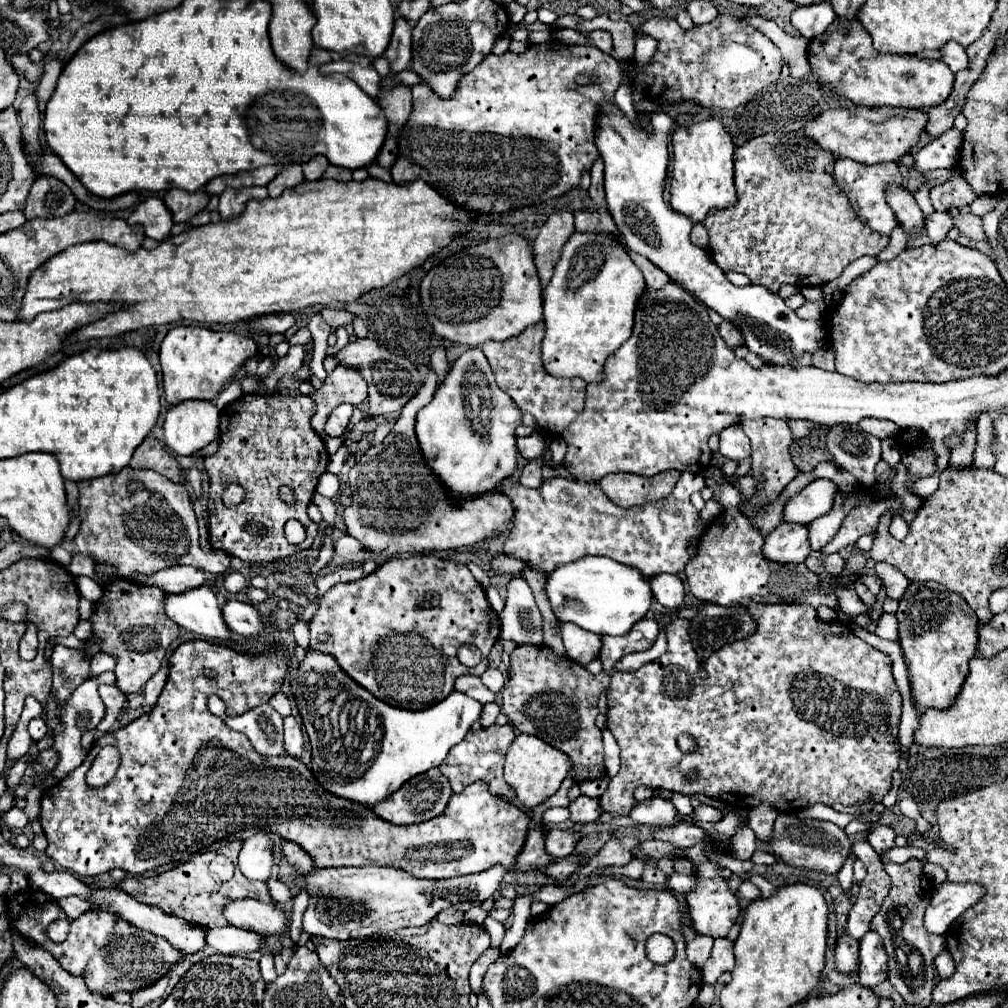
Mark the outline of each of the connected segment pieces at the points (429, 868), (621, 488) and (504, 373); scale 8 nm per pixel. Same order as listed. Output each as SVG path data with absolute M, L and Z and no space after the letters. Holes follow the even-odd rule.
M203 639L179 645L171 655L167 685L149 717L141 715L127 727L103 735L97 743L93 743L81 767L71 771L71 775L55 787L43 791L39 821L49 841L45 855L71 873L101 875L111 869L123 869L131 875L141 875L159 865L167 865L213 845L227 843L245 829L263 829L281 835L285 841L301 845L315 859L315 867L361 867L367 863L383 863L399 865L407 873L427 879L481 873L497 863L503 865L505 871L515 867L517 855L525 845L531 819L515 805L491 795L487 791L487 783L473 783L465 791L453 795L447 811L439 815L439 819L419 825L415 823L415 827L395 827L393 823L383 823L383 819L373 815L373 811L367 811L367 807L327 795L327 791L315 783L315 777L299 759L263 759L243 733L229 729L223 719L209 713L207 699L211 695L225 701L229 717L243 715L249 709L267 703L281 689L289 659L291 655L281 643L267 649L267 653L257 655L239 653L231 647L215 645ZM205 669L217 671L217 677L207 679L203 675ZM105 745L115 745L119 749L121 765L105 787L91 789L85 783L85 773Z
M669 471L651 479L643 479L637 475L607 475L599 481L603 493L619 507L635 507L643 503L657 501L665 495L669 495L679 479L679 473Z
M543 323L529 327L523 331L523 335L517 335L515 339L507 339L503 343L487 341L481 345L481 351L485 353L497 385L515 401L515 405L523 413L531 413L537 419L537 427L549 429L551 433L561 433L563 427L567 427L585 405L585 385L583 379L559 379L545 373L541 363L541 339L545 335Z

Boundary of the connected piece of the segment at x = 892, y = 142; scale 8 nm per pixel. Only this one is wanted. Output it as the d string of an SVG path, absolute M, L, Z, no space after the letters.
M847 107L829 109L809 121L803 129L805 135L815 139L823 149L829 149L835 157L855 159L859 163L875 165L883 161L899 161L917 143L927 125L927 113L923 109L903 107Z

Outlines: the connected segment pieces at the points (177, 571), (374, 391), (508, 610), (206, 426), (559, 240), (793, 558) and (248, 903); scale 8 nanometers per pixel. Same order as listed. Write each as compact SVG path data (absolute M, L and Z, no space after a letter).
M189 565L167 567L163 571L157 571L155 575L129 575L127 579L147 587L159 587L165 593L183 593L205 583L203 571Z
M355 339L335 357L341 361L343 367L355 367L367 379L371 389L367 405L373 415L397 415L423 385L423 371L409 357L391 353L389 349L379 347L373 339Z
M523 577L511 579L507 587L505 609L499 613L501 639L515 641L517 645L543 643L543 619L533 599L533 593Z
M183 401L167 411L165 443L177 455L193 455L219 437L219 409L211 401Z
M555 213L541 227L535 243L533 243L533 259L539 273L539 281L545 287L553 277L553 267L561 257L563 245L569 241L567 237L575 231L573 213Z
M781 523L765 537L763 557L773 563L805 563L811 547L807 527L797 523Z
M255 899L231 901L225 909L225 917L231 925L265 937L279 937L287 931L287 915L279 903L261 903Z

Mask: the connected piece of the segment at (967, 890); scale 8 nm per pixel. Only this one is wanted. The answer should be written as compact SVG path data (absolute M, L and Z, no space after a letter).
M945 881L933 887L931 903L925 911L925 927L931 933L943 935L947 927L969 907L985 895L981 883L953 883Z

